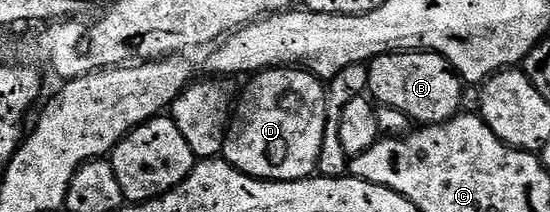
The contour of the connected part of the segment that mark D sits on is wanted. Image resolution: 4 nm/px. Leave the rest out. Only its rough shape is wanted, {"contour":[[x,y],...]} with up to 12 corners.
{"contour":[[302,68],[242,87],[224,162],[250,178],[318,171],[327,90]]}

